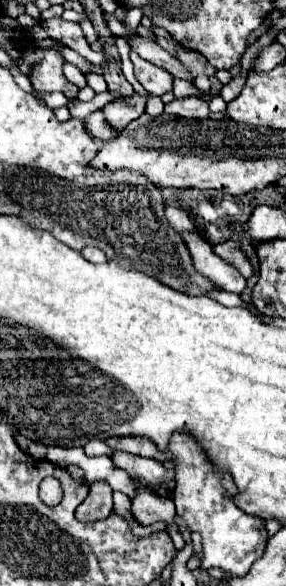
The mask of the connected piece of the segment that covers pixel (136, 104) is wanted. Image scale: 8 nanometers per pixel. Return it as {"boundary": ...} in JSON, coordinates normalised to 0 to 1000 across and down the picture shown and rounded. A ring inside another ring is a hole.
{"boundary":[[[462,160],[448,167],[420,167],[420,171],[399,171],[385,177],[371,177],[357,188],[364,188],[364,198],[371,198],[371,208],[406,218],[406,222],[427,222],[441,218],[462,205],[490,201],[510,188],[510,164],[503,160]]]}

